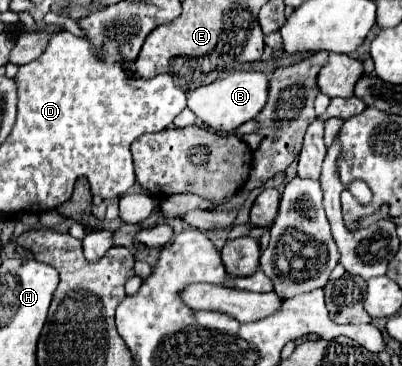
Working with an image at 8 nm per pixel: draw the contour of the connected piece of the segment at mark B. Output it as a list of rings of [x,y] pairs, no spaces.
[[[231,72],[223,80],[215,80],[207,86],[201,86],[187,94],[187,106],[201,118],[207,126],[219,132],[233,132],[241,124],[257,118],[267,102],[269,78],[263,72]]]

